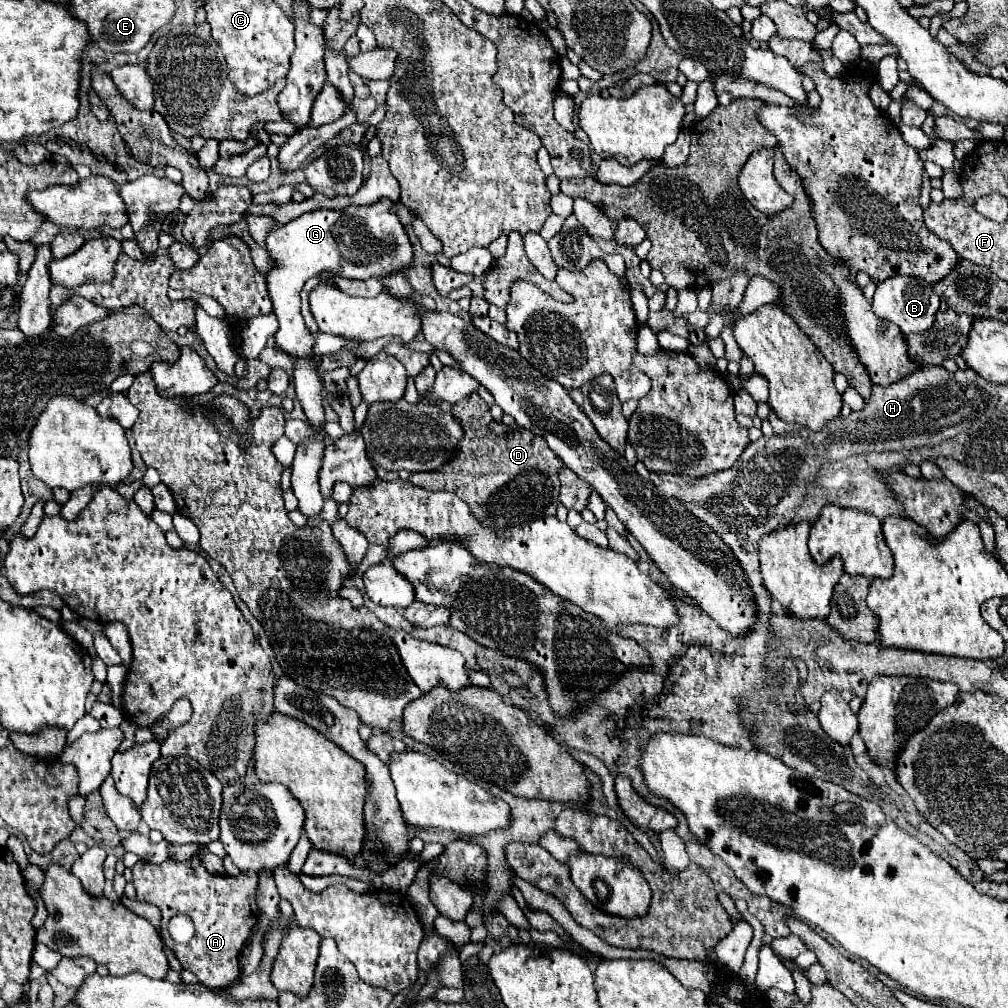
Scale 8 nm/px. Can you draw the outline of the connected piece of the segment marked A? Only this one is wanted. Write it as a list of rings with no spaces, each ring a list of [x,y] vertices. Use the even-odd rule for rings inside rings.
[[[193,857],[189,861],[173,861],[167,859],[161,865],[151,865],[145,861],[139,861],[133,865],[133,885],[137,891],[137,901],[145,901],[151,905],[157,905],[161,911],[161,929],[167,929],[167,923],[173,915],[187,915],[193,919],[195,923],[195,935],[187,945],[179,945],[179,943],[167,943],[171,947],[171,951],[175,953],[175,957],[179,959],[179,963],[183,965],[183,969],[189,969],[191,973],[197,975],[197,979],[213,989],[225,989],[229,987],[237,977],[239,977],[239,951],[243,949],[243,945],[247,943],[247,939],[251,937],[251,931],[257,923],[259,917],[259,909],[257,909],[257,901],[255,901],[255,893],[257,893],[257,873],[255,871],[241,871],[239,875],[211,875],[203,865],[199,857]]]

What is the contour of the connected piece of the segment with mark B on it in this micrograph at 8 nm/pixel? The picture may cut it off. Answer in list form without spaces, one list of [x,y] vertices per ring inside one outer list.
[[[887,277],[885,281],[877,283],[873,295],[873,311],[895,323],[901,333],[923,333],[935,321],[935,313],[939,311],[939,297],[935,295],[933,287],[921,277]]]

